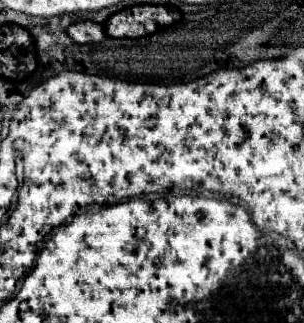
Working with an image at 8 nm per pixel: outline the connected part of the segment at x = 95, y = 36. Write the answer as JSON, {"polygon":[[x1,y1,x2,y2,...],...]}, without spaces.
{"polygon":[[93,21,73,23,73,25,67,29,67,35,69,35,75,43,97,43,97,41,103,41,103,39,107,37,103,25,93,23]]}

